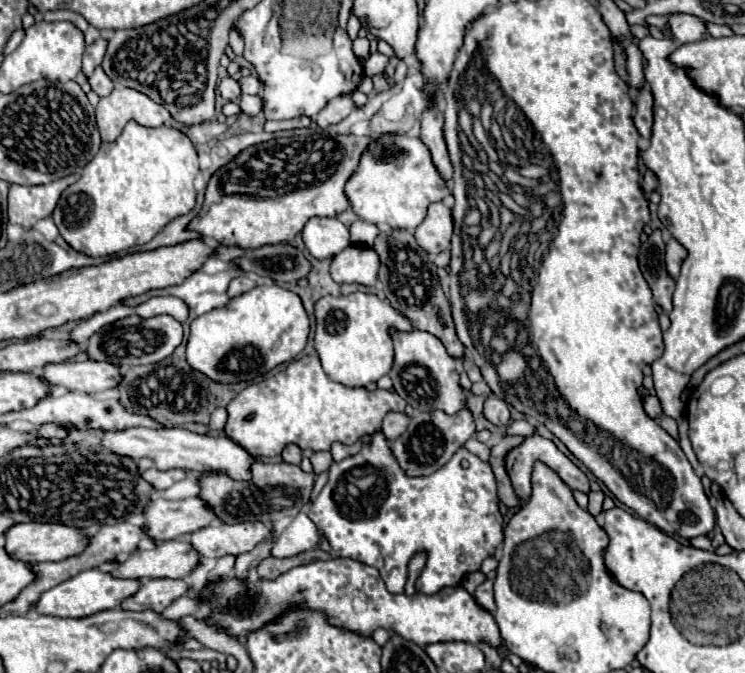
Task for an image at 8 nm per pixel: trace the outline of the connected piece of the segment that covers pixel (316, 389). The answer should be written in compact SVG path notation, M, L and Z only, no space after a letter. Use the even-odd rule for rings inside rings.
M303 356L299 360L293 360L283 368L281 372L247 386L243 392L239 392L227 406L227 424L225 434L241 444L247 452L251 452L257 458L263 456L279 456L281 450L287 444L297 444L301 450L331 450L335 442L341 442L345 446L355 444L363 434L373 434L375 430L381 430L381 422L385 414L389 412L403 412L405 410L403 398L399 398L397 392L391 390L367 390L367 388L347 388L339 382L333 382L323 372L323 366L317 356ZM247 414L253 414L251 420L245 420Z

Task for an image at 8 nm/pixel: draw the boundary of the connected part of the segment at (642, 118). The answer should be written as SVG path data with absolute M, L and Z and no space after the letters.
M643 86L643 90L635 90L635 126L639 130L639 134L643 138L651 136L651 126L653 126L653 96L651 90L647 86Z

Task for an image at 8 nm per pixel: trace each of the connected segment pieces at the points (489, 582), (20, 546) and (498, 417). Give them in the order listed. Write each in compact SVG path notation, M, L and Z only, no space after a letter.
M487 578L475 592L475 598L479 602L479 606L483 606L485 610L493 612L495 610L495 600L493 600L493 578Z
M29 522L29 524L15 524L5 534L7 544L5 550L11 558L19 558L29 564L37 562L57 562L63 558L71 558L81 554L87 548L87 534L81 528L71 528L63 524L49 524L49 522Z
M489 396L485 400L483 414L495 426L505 426L509 422L509 406L503 400L499 400L497 396Z

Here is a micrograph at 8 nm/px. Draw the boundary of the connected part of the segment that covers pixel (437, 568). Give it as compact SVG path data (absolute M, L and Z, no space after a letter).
M381 432L373 434L373 442L359 454L349 456L329 468L329 480L311 502L309 518L325 534L335 556L345 556L367 566L375 566L391 594L401 594L407 582L407 564L419 550L427 550L429 566L423 568L415 586L423 594L435 594L445 586L459 586L465 574L477 572L481 562L495 554L503 542L503 516L497 506L497 486L489 462L479 460L475 454L459 448L455 456L435 474L425 478L409 478L397 466L387 440Z

